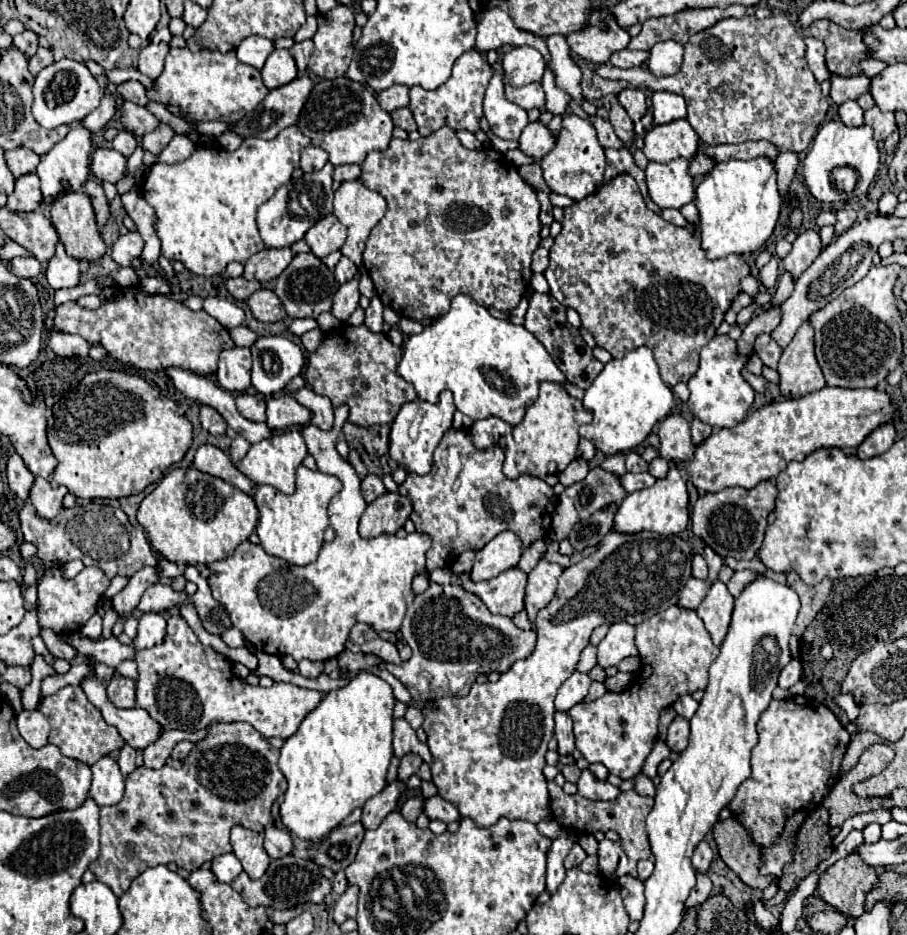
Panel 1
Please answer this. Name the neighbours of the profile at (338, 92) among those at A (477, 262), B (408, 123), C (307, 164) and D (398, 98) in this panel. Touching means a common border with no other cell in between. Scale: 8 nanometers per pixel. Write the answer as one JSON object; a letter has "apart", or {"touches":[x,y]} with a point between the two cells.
{"A":{"touches":[377,150]},"B":{"touches":[392,119]},"C":{"touches":[321,149]},"D":{"touches":[379,105]}}

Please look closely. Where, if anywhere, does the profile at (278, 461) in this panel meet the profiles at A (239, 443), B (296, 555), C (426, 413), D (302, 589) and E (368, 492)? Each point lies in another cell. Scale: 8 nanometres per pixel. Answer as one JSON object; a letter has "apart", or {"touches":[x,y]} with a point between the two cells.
{"A":{"touches":[245,454]},"B":{"touches":[279,489]},"C":"apart","D":{"touches":[304,440]},"E":"apart"}

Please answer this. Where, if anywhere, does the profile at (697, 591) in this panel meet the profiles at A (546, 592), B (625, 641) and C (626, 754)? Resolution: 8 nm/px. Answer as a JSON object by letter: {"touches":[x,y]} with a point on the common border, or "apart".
{"A":"apart","B":"apart","C":{"touches":[686,607]}}

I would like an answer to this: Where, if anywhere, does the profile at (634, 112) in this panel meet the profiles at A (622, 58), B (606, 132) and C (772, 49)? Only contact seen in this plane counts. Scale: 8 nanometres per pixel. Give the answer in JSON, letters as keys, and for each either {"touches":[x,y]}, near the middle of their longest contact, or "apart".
{"A":"apart","B":"apart","C":{"touches":[639,88]}}

